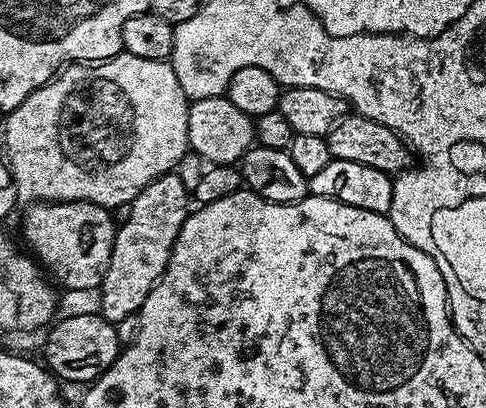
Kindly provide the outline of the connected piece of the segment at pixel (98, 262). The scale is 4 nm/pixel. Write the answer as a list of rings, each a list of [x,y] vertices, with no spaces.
[[[38,202],[25,210],[28,210],[24,214],[27,249],[41,267],[68,290],[95,291],[99,288],[114,252],[118,222],[112,219],[113,211],[93,202]]]

